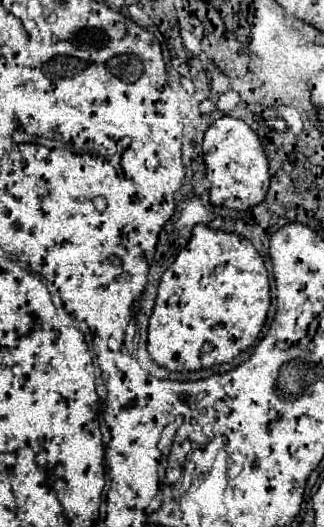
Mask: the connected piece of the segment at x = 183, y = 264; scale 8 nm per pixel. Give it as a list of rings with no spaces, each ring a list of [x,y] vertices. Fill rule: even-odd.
[[[198,224],[192,230],[188,246],[178,254],[176,262],[164,272],[156,304],[148,324],[148,354],[150,358],[168,370],[192,372],[230,362],[248,346],[252,346],[266,322],[270,308],[270,282],[262,256],[250,240],[236,234],[210,230]],[[204,344],[210,344],[210,352],[204,352]]]

